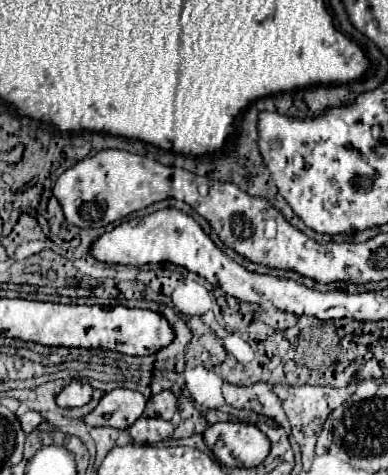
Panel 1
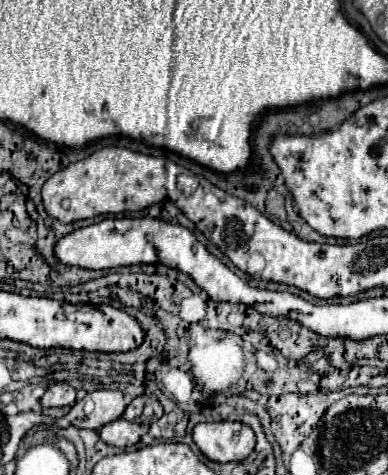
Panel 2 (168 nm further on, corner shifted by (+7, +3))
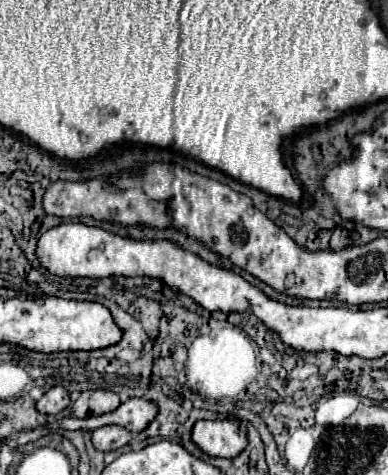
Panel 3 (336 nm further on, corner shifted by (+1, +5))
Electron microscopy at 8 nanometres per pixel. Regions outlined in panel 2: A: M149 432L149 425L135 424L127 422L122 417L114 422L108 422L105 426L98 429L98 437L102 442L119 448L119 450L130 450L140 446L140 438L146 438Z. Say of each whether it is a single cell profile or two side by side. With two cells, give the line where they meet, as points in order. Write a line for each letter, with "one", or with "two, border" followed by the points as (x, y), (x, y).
A: one

